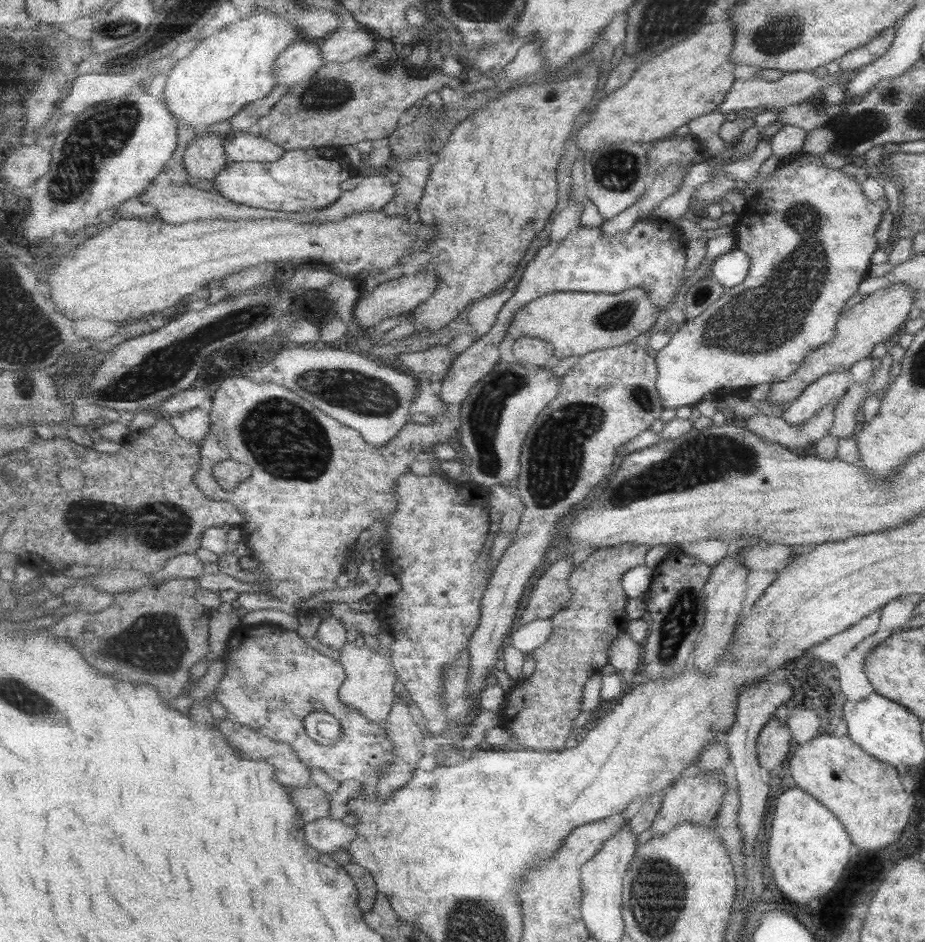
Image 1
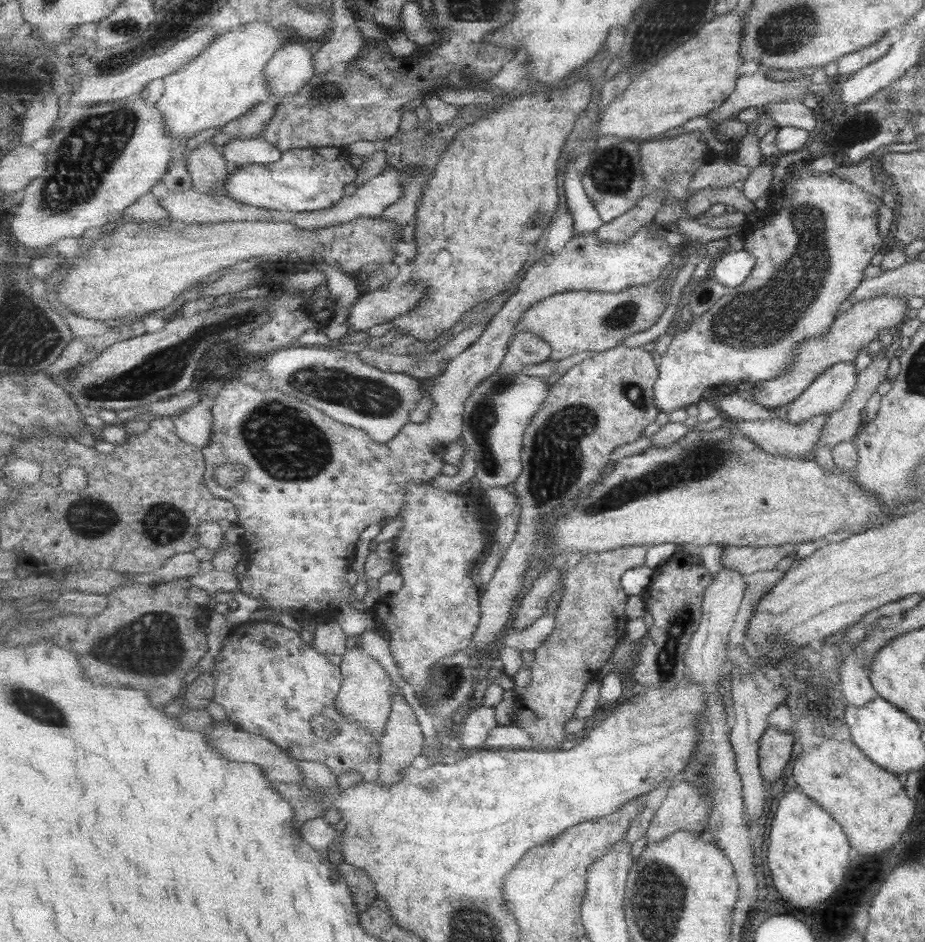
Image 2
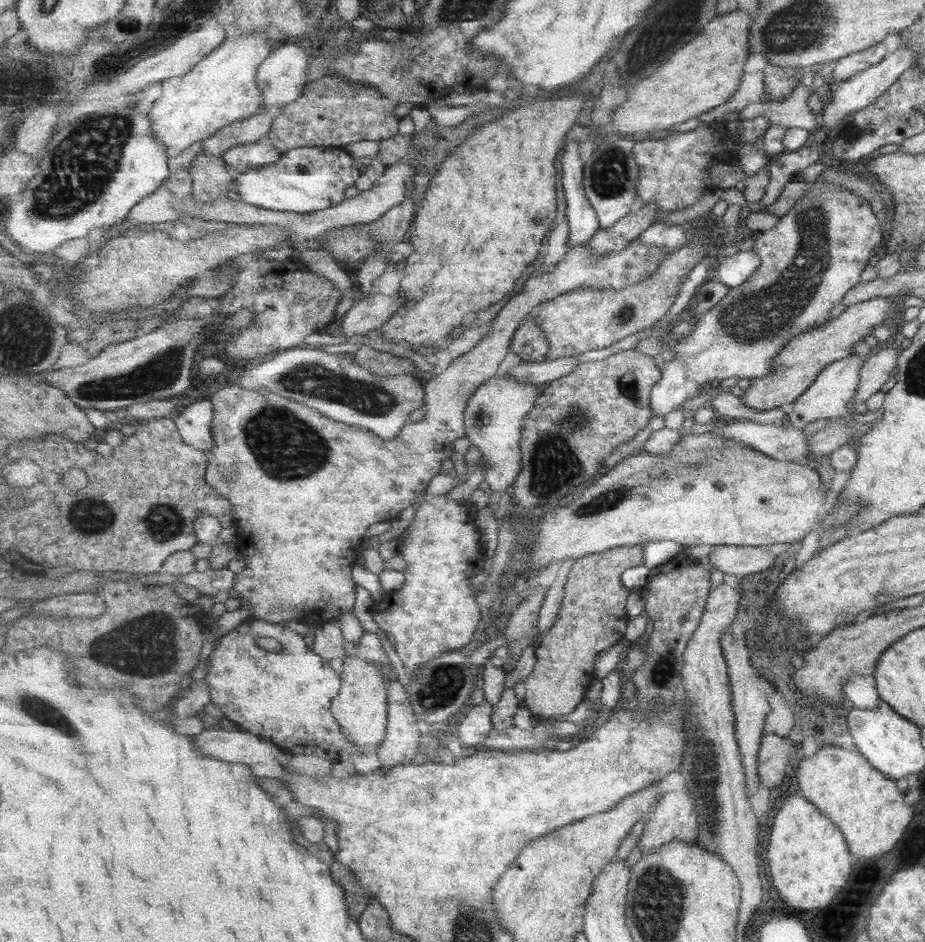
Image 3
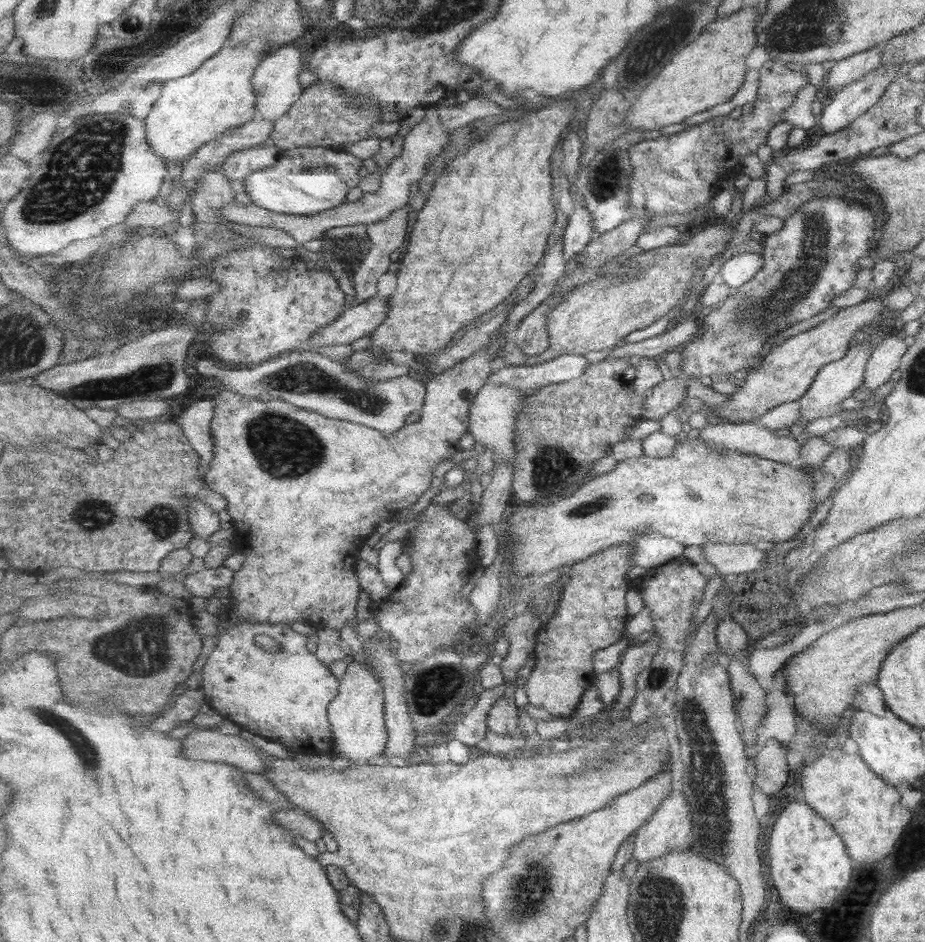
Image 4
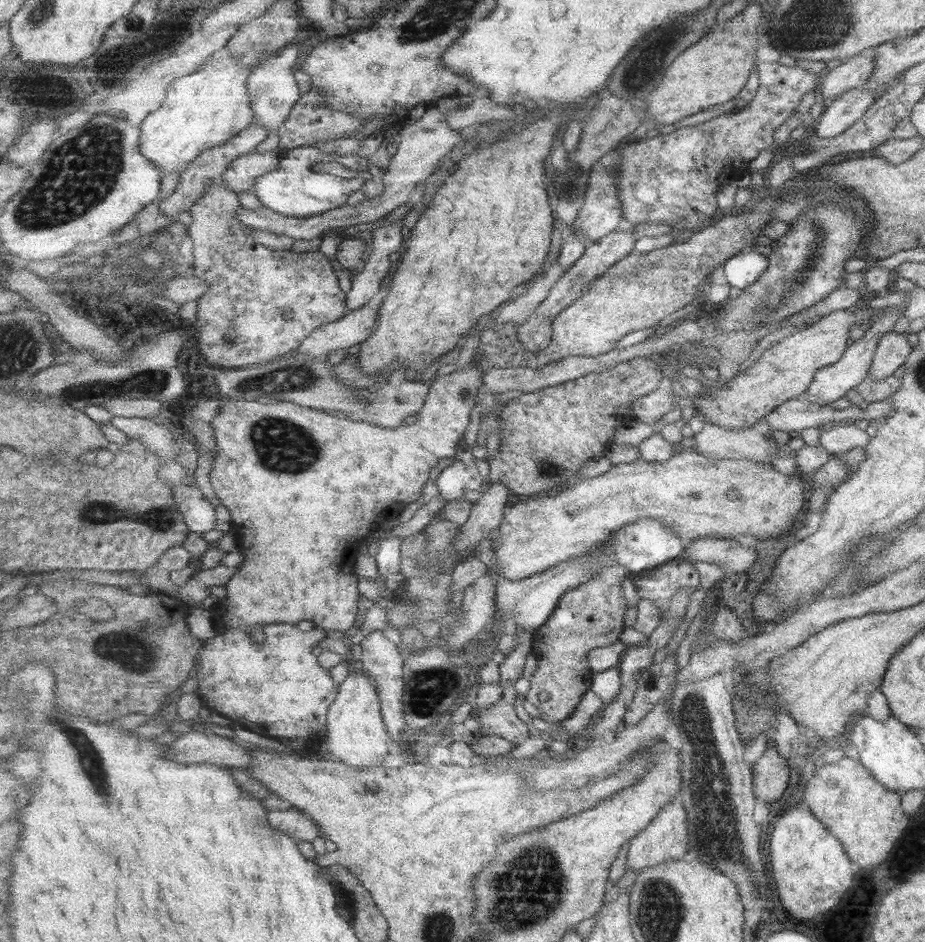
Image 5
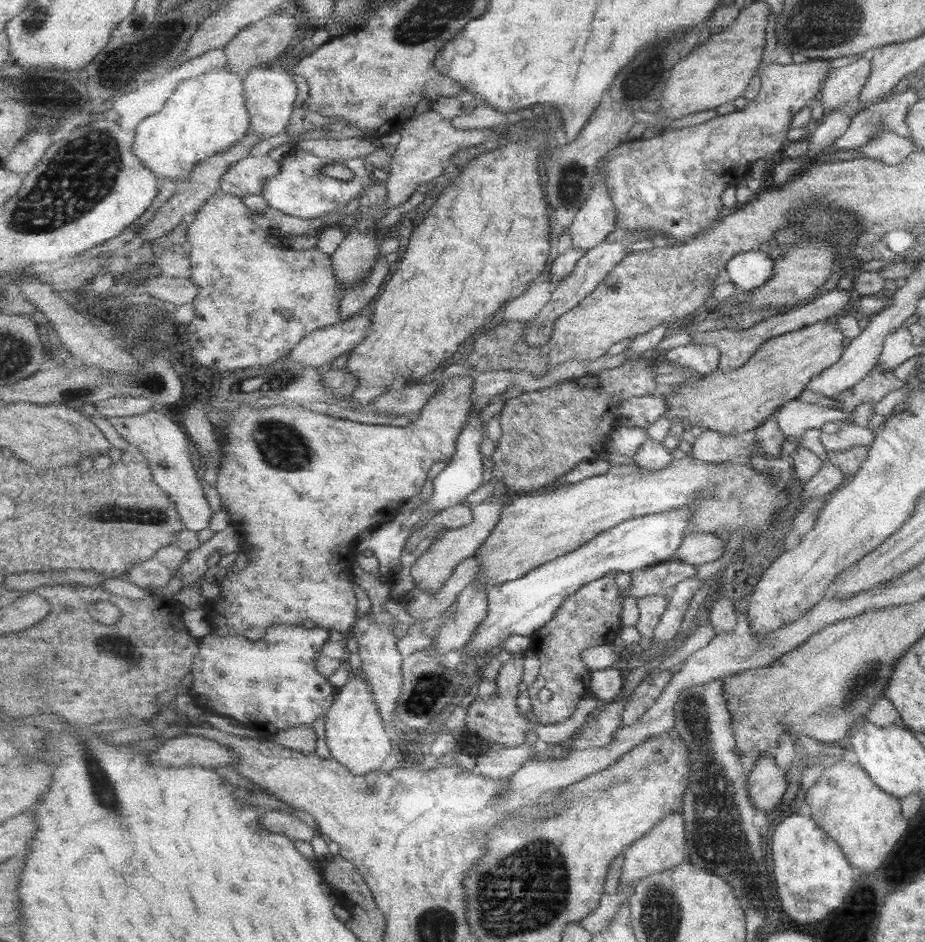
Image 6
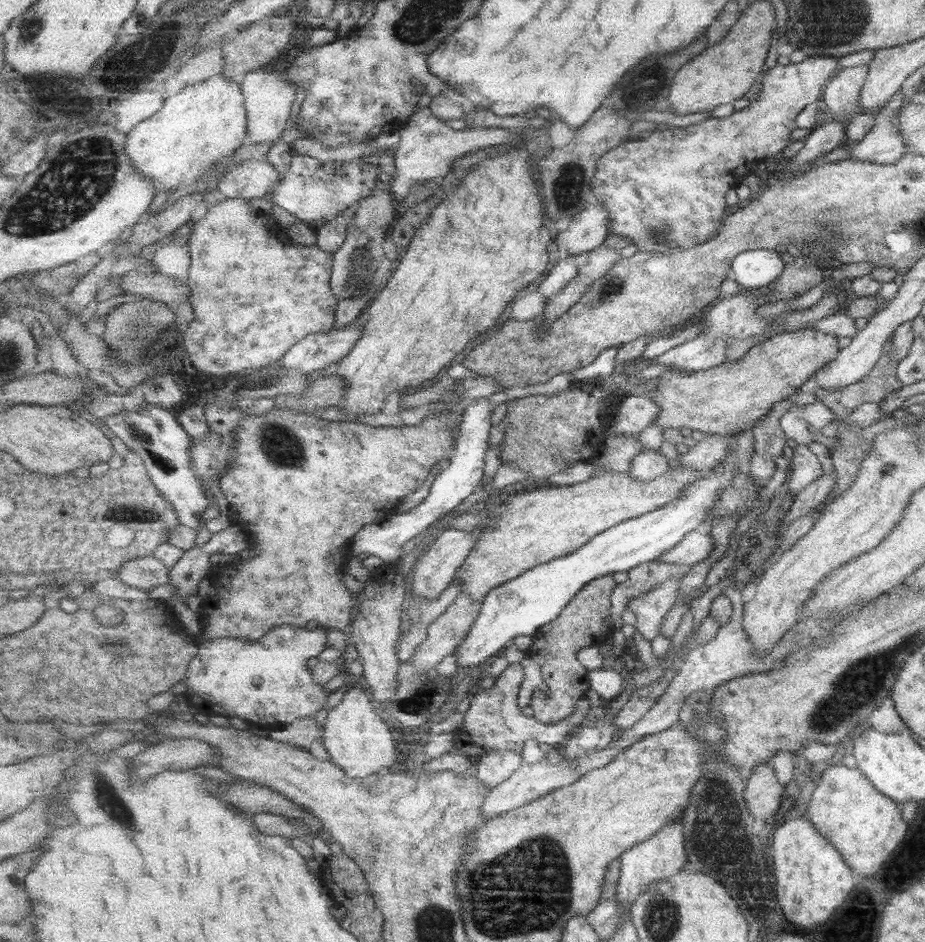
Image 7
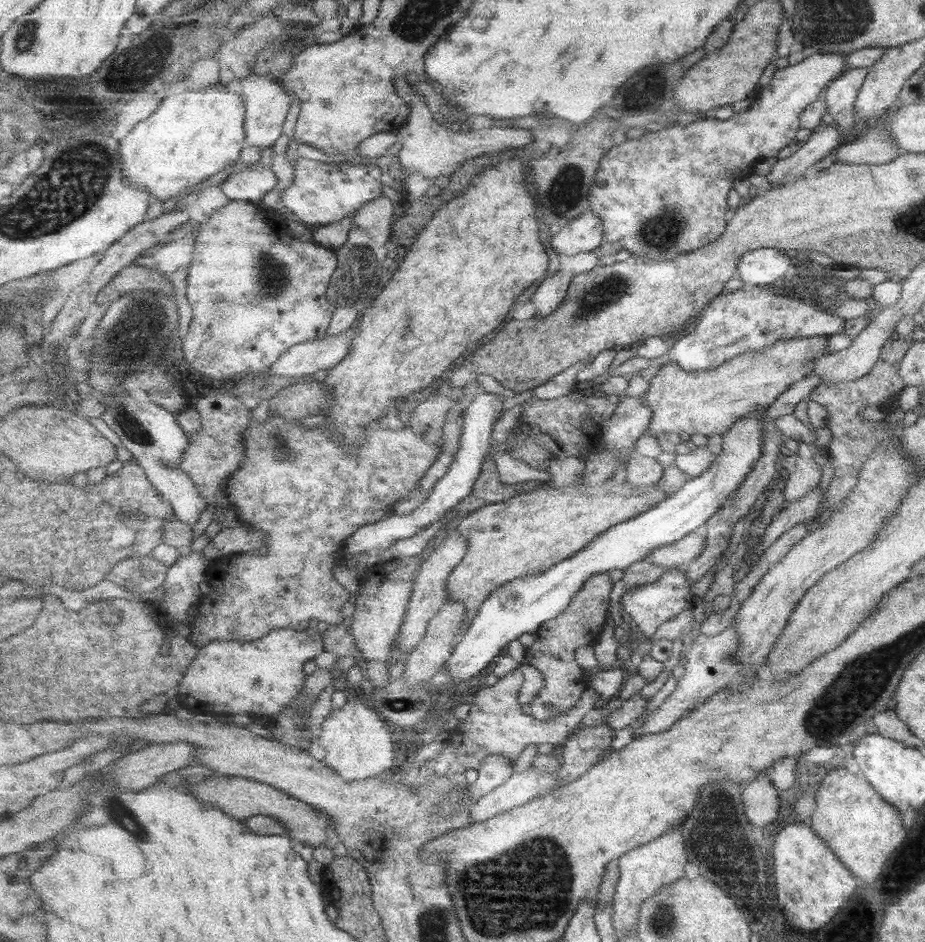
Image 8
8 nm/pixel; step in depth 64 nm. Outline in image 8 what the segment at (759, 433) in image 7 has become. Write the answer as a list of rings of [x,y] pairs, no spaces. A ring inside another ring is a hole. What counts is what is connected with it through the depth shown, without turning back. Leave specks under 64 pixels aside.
[[[813,371],[808,372],[800,382],[794,382],[786,392],[782,392],[765,410],[761,418],[762,455],[758,457],[758,461],[754,463],[753,468],[750,469],[748,476],[746,476],[745,480],[741,483],[737,492],[733,493],[733,497],[729,497],[729,500],[719,509],[719,512],[713,514],[702,526],[701,530],[705,535],[706,541],[702,554],[700,554],[696,560],[692,560],[692,562],[680,566],[682,570],[686,572],[686,576],[688,576],[688,580],[690,580],[692,584],[698,584],[698,582],[704,578],[704,574],[706,574],[712,566],[717,565],[724,552],[728,549],[734,524],[738,518],[750,512],[754,507],[754,502],[756,502],[758,495],[766,489],[766,486],[772,481],[772,476],[776,474],[776,462],[778,461],[778,457],[781,457],[780,446],[784,445],[786,438],[775,423],[779,420],[780,416],[792,413],[796,404],[808,398],[809,394],[818,384],[820,384],[820,376],[814,374]]]

